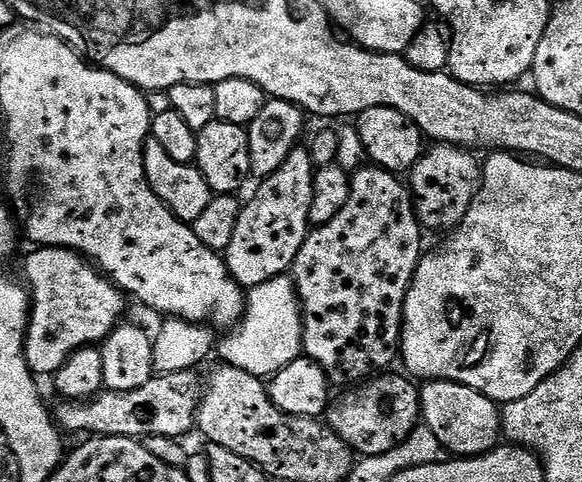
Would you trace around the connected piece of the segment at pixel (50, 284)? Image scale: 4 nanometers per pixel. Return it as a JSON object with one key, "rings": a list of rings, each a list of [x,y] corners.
{"rings":[[[38,247],[33,251],[35,253],[26,257],[25,284],[30,298],[30,317],[24,352],[31,373],[53,375],[71,353],[97,346],[106,340],[113,329],[118,328],[123,320],[127,298],[109,277],[99,272],[81,253],[49,247]]]}

